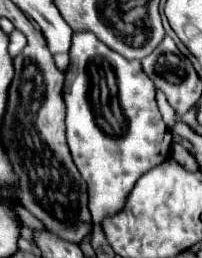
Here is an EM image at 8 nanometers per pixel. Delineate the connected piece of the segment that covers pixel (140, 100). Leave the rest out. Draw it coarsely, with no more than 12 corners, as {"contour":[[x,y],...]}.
{"contour":[[74,33],[62,93],[94,223],[172,135],[140,61]]}

